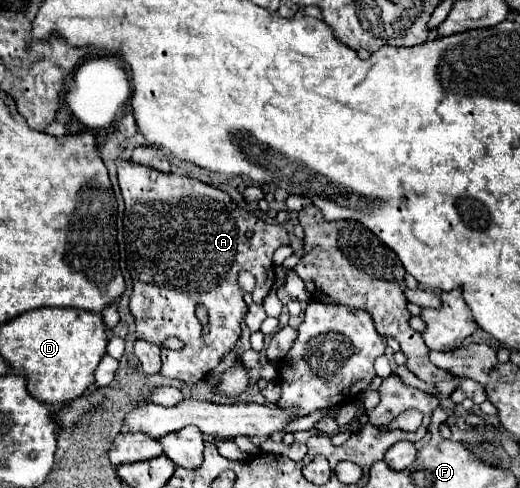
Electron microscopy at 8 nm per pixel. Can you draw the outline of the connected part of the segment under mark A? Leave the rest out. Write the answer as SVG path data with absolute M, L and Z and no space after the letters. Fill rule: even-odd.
M119 161L117 163L117 175L119 175L119 187L121 187L121 193L123 193L123 201L125 201L125 243L127 243L127 269L131 273L131 279L133 279L133 293L129 297L129 307L131 307L131 313L135 317L135 325L137 325L137 339L145 339L149 343L155 343L161 347L161 375L165 377L173 377L173 379L181 379L185 383L195 383L199 379L203 379L213 367L217 367L217 363L235 347L239 335L241 335L241 321L245 319L247 315L247 303L243 299L245 291L243 287L239 285L237 277L241 271L249 271L255 275L257 283L255 283L255 289L251 293L253 297L253 303L261 305L261 301L265 299L265 295L269 293L269 289L273 287L273 281L275 281L275 265L273 265L273 251L281 245L289 245L289 235L283 227L279 225L271 225L271 223L265 223L253 215L249 215L243 207L239 207L227 193L211 187L211 185L205 185L197 179L189 179L189 177L181 177L181 175L171 175L171 173L161 173L161 171L155 171L151 167L145 167L145 165L137 165L137 163L131 163L131 161ZM169 337L177 337L179 341L183 341L183 349L167 349L163 347L163 343L169 339Z

